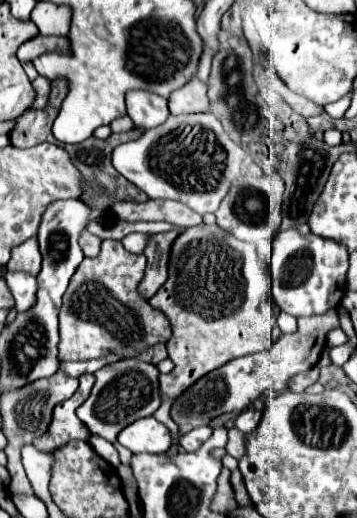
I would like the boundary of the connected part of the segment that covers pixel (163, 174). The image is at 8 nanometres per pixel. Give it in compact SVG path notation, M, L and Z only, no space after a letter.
M211 112L169 116L161 126L145 130L141 138L119 144L113 150L115 170L149 198L177 200L199 214L217 212L247 162L249 154L229 138L223 124Z

